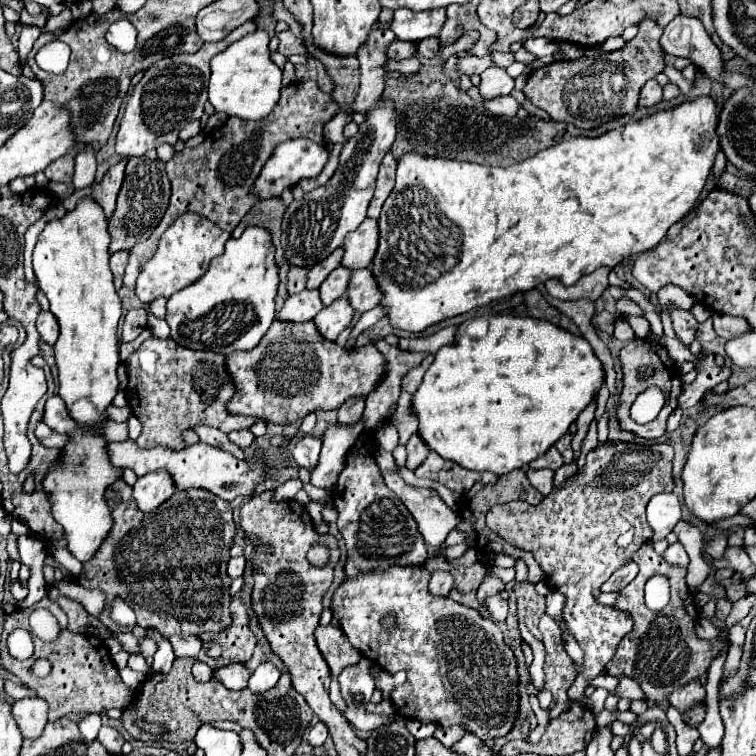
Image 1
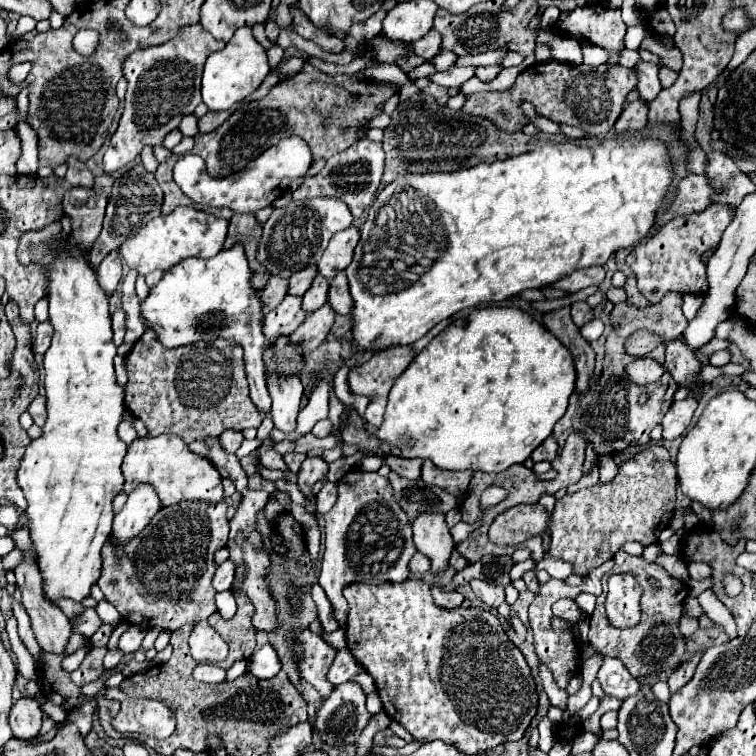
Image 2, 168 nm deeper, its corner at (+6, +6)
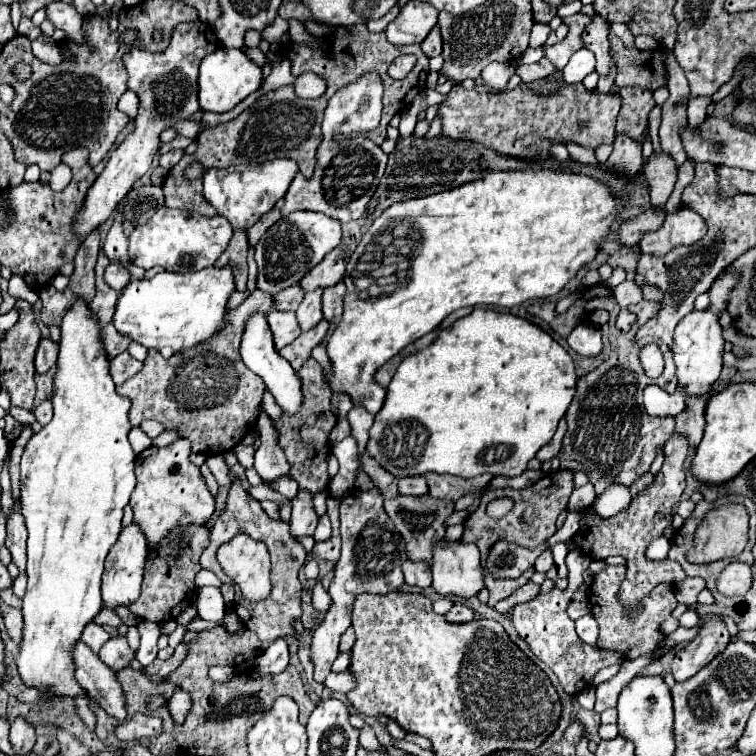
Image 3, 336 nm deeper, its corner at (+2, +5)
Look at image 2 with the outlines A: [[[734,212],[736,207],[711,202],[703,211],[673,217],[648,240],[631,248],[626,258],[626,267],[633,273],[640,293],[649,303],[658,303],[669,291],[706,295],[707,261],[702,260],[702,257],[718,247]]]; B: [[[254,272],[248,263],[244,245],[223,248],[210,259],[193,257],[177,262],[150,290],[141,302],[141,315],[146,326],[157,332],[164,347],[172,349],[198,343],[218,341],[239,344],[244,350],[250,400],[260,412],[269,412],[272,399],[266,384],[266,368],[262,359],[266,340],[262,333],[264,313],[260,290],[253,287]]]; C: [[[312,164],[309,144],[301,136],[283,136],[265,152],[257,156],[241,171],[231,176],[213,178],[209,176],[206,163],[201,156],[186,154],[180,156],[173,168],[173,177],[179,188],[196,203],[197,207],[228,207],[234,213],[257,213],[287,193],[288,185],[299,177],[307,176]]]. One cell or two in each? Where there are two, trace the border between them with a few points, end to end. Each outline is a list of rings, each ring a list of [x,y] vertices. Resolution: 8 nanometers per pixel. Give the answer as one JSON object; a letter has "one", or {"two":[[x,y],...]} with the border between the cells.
{"A":"one","B":"one","C":"one"}

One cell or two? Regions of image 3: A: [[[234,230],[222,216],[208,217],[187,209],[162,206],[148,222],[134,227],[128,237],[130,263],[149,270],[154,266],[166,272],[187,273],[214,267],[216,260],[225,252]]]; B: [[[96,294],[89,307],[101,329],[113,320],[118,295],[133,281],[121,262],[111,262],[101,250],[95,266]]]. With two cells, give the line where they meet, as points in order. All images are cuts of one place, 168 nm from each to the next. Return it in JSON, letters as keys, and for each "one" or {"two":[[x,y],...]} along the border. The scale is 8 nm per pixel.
{"A":"one","B":{"two":[[111,262],[104,269],[103,279],[119,293]]}}

